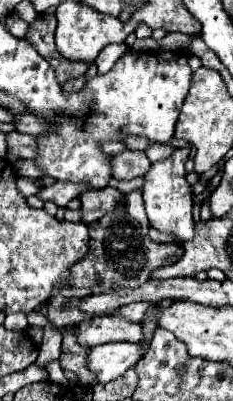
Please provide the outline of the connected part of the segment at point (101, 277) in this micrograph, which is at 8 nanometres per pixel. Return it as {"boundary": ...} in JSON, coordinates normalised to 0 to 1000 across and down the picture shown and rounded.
{"boundary":[[[609,476],[545,481],[536,516],[391,556],[382,571],[391,571],[391,631],[365,651],[322,661],[322,671],[305,671],[305,716],[313,716],[305,731],[288,731],[288,721],[270,721],[270,731],[253,731],[210,756],[202,796],[245,815],[322,810],[356,796],[382,796],[373,786],[339,781],[339,771],[270,771],[288,746],[365,741],[365,736],[433,731],[433,726],[468,726],[468,721],[597,716],[622,701],[639,701],[639,681],[657,671],[691,666],[717,641],[742,641],[742,651],[760,651],[785,636],[785,621],[768,621],[768,611],[734,611],[734,606],[691,611],[691,606],[665,606],[631,591],[639,551],[622,536]]]}

